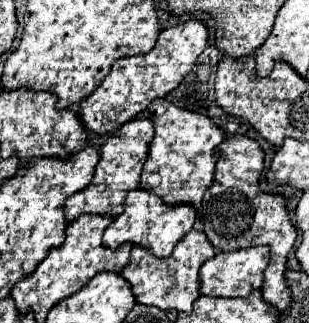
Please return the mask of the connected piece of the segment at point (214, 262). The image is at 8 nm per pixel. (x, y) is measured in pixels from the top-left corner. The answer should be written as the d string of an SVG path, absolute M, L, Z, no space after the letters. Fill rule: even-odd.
M248 247L238 251L220 251L210 261L206 261L200 269L200 291L202 295L212 297L246 297L252 289L260 289L264 281L264 269L268 265L270 249L262 247Z

